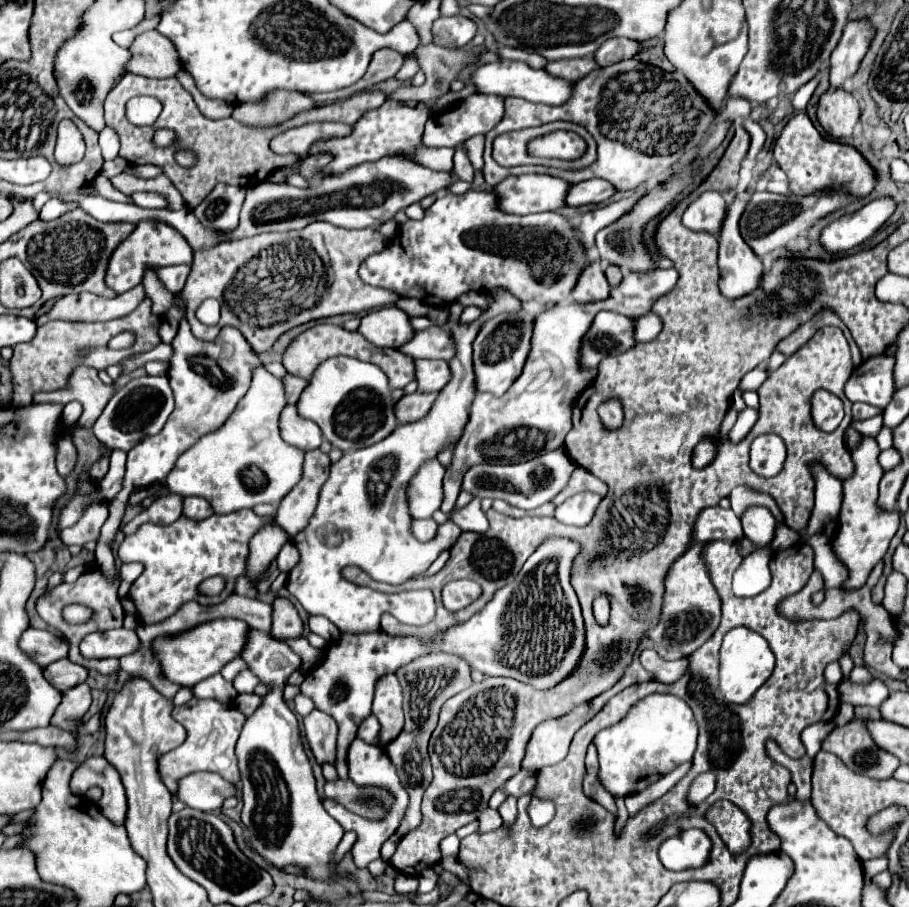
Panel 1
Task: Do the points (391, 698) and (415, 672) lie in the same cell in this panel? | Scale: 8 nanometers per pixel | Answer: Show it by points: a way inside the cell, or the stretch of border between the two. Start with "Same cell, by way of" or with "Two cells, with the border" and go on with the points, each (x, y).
Two cells, with the border (383, 747), (401, 734), (401, 730), (405, 726), (404, 698), (401, 685), (395, 673)

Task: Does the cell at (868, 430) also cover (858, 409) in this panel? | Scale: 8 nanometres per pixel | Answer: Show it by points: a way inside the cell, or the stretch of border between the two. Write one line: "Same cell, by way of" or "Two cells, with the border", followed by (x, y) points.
Two cells, with the border (852, 419), (868, 420), (869, 418), (878, 416), (880, 413), (882, 413)

